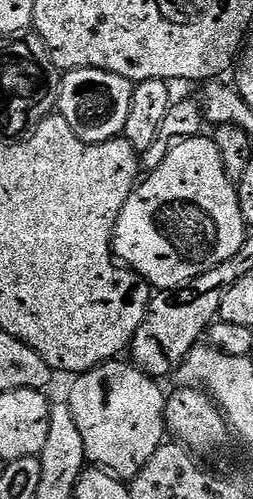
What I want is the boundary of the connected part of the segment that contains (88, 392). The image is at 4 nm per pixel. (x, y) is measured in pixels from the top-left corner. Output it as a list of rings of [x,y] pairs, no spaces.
[[[111,361],[109,363],[101,363],[99,367],[92,368],[91,371],[83,371],[81,375],[73,380],[74,383],[70,387],[70,396],[68,402],[72,409],[72,417],[76,417],[76,425],[80,428],[80,437],[84,437],[84,449],[86,450],[86,458],[91,464],[97,465],[104,471],[110,472],[117,479],[129,481],[134,479],[140,473],[140,469],[144,469],[144,465],[148,465],[148,461],[152,461],[152,453],[156,453],[156,449],[161,447],[168,435],[166,426],[166,400],[167,392],[162,392],[162,387],[157,378],[153,375],[146,375],[142,370],[134,366],[133,362]]]

